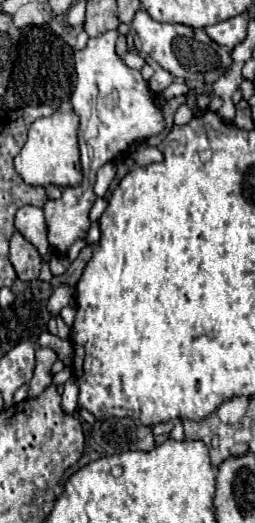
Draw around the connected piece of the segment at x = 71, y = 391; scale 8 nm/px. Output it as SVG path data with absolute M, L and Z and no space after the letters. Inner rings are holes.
M70 377L66 383L64 383L64 393L62 393L62 409L66 413L74 413L78 407L78 383L74 377Z

